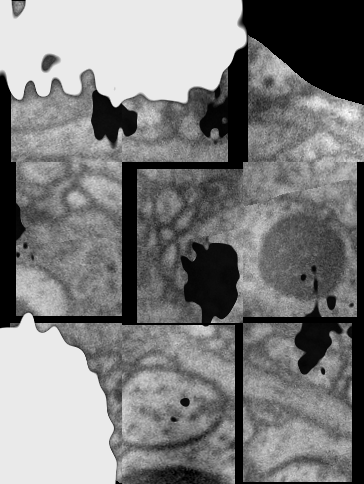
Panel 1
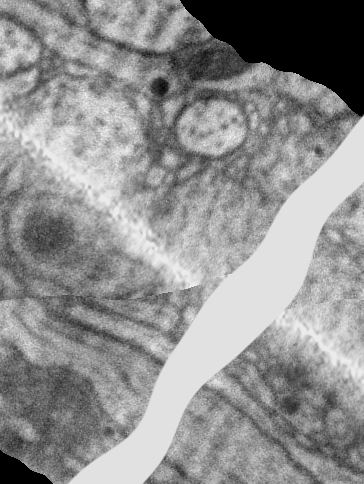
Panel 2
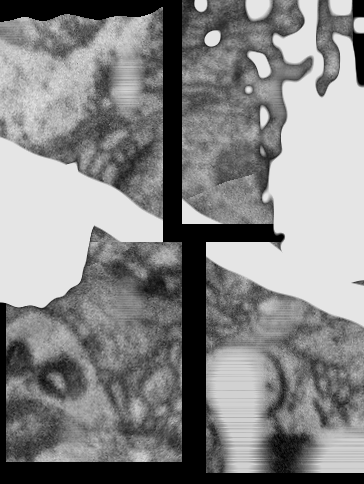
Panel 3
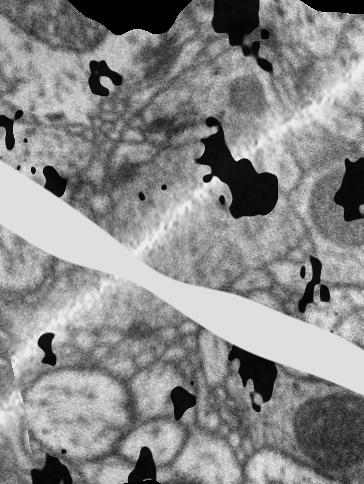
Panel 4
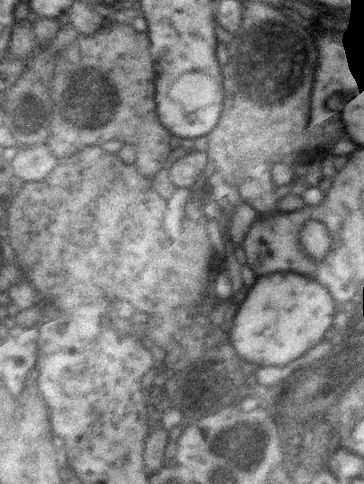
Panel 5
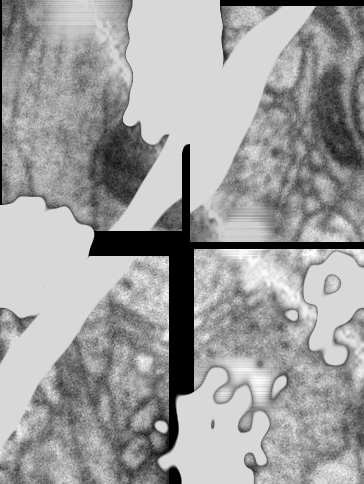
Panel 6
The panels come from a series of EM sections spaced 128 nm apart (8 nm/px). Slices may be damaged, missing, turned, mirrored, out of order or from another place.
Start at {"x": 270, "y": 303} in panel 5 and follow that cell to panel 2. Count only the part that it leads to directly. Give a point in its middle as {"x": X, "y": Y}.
{"x": 208, "y": 125}

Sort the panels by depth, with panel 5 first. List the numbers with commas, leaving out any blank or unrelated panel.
5, 4, 3, 1, 6, 2

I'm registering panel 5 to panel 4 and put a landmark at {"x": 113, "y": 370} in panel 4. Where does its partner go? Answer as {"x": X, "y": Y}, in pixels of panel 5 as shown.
{"x": 249, "y": 289}

